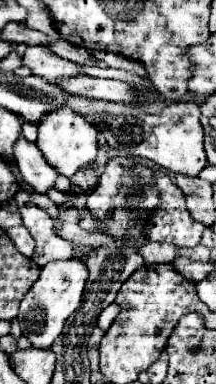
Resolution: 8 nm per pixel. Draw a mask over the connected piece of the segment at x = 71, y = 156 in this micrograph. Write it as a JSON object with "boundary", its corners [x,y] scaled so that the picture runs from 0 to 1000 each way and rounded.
{"boundary":[[[292,273],[255,294],[218,299],[181,320],[181,357],[171,357],[162,378],[199,398],[208,419],[236,424],[236,435],[273,456],[329,461],[356,440],[375,440],[384,430],[412,430],[421,419],[440,419],[440,404],[449,404],[449,352],[458,352],[449,336],[412,315],[394,315],[384,305],[338,294],[319,273]]]}

